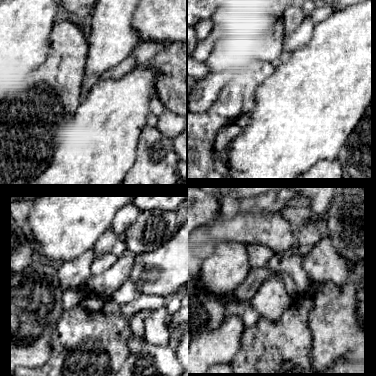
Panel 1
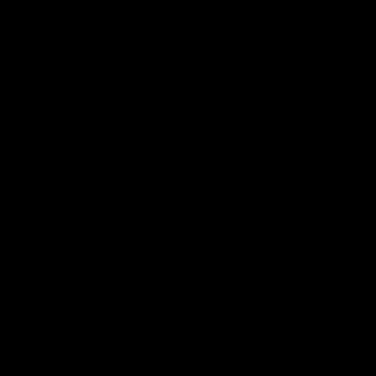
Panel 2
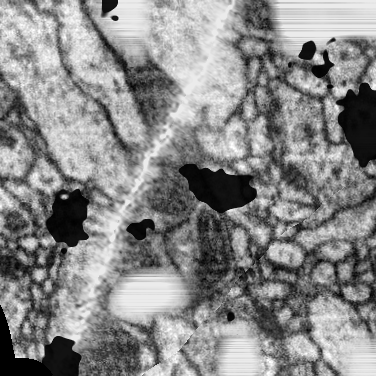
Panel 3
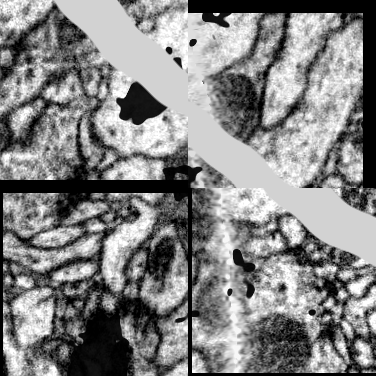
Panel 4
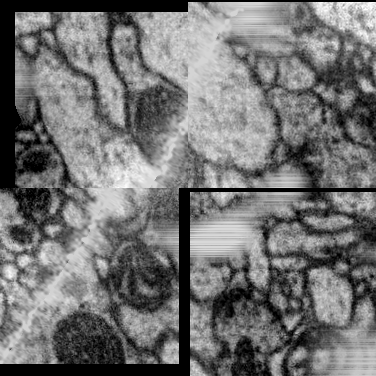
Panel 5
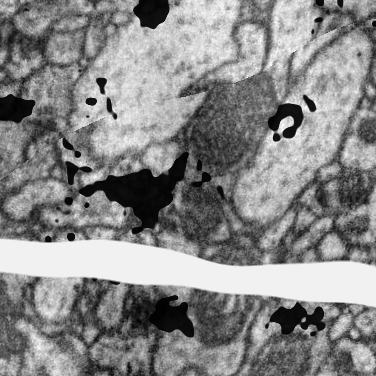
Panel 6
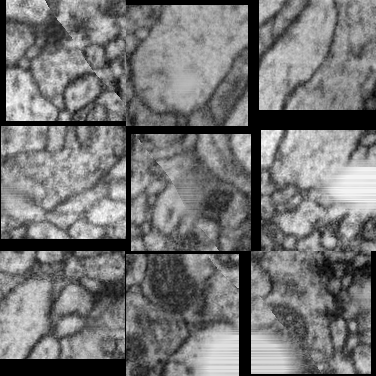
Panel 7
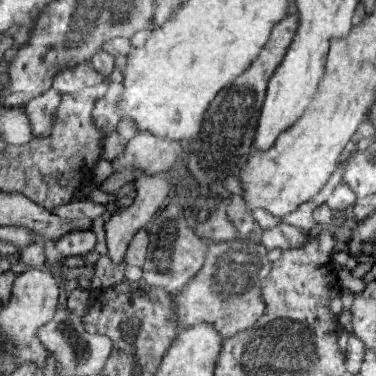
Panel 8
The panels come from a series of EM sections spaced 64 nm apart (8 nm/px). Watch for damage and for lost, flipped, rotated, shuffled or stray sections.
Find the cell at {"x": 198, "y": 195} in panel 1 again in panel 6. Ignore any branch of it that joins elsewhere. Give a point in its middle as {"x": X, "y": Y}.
{"x": 19, "y": 206}

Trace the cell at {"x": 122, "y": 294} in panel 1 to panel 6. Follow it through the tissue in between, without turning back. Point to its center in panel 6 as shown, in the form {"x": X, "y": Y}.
{"x": 332, "y": 245}

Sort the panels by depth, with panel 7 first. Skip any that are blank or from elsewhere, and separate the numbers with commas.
7, 3, 8, 4, 5, 6, 1

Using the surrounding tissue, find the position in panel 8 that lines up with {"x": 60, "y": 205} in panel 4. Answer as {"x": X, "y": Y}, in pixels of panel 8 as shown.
{"x": 68, "y": 177}

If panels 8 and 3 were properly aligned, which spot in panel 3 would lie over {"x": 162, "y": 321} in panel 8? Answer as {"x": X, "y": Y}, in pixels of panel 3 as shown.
{"x": 199, "y": 338}

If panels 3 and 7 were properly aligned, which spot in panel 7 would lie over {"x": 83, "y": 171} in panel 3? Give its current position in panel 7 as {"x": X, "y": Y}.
{"x": 308, "y": 181}

